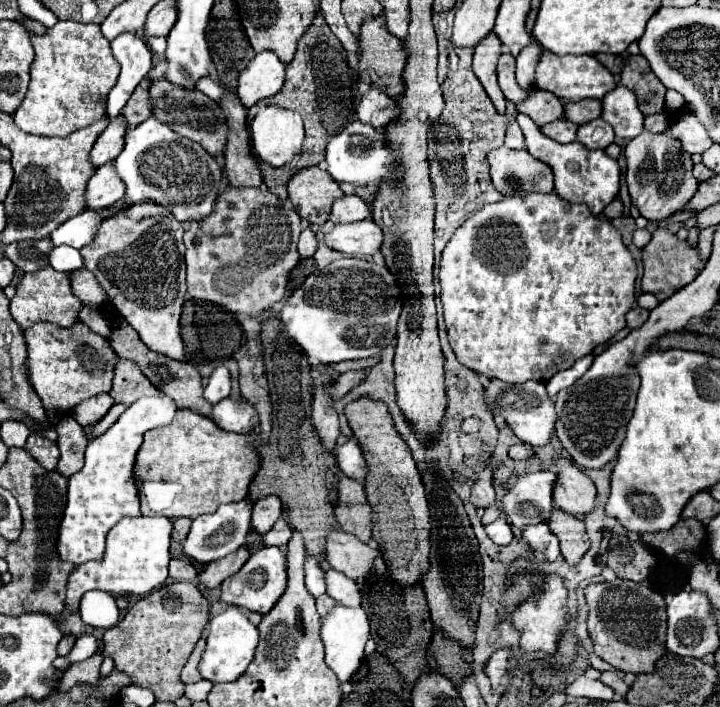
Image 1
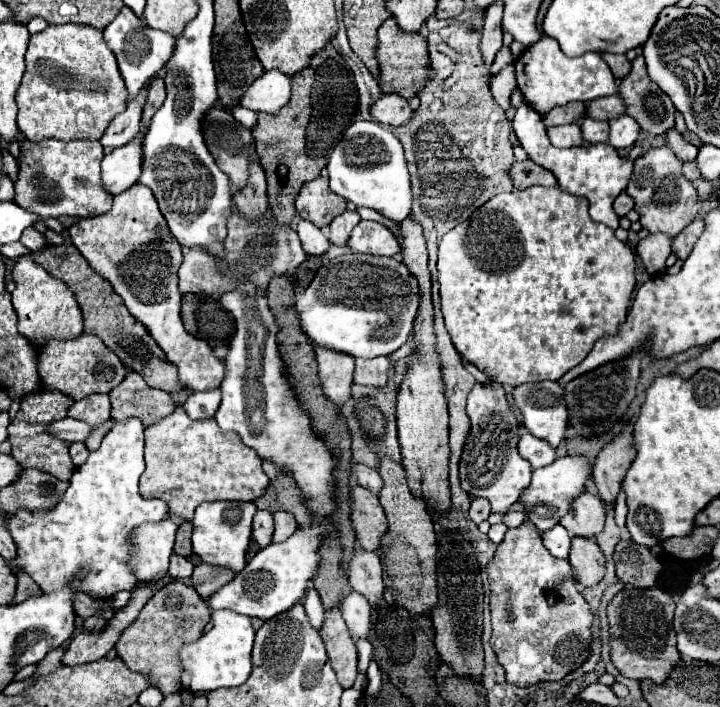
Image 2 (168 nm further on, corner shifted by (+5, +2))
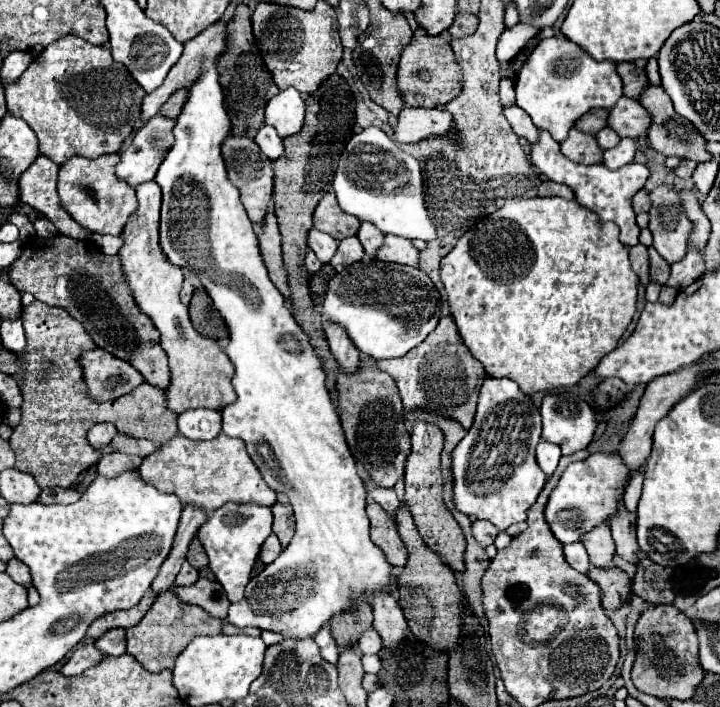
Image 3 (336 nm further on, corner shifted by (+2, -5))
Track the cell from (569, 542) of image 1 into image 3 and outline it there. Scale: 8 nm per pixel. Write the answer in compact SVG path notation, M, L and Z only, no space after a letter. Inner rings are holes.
M593 567L589 571L589 579L593 579L601 587L601 591L603 591L603 607L607 611L619 609L623 603L629 601L631 579L621 569Z

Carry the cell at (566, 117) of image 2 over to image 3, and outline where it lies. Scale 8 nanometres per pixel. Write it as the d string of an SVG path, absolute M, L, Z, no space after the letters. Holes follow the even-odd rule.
M593 109L589 111L587 115L583 115L579 121L577 121L577 129L579 131L585 131L585 133L599 133L603 127L607 127L607 117L609 117L609 111L607 109Z

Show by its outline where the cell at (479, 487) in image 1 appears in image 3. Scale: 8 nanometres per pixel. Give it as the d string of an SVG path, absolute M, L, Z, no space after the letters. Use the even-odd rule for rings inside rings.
M475 521L473 523L473 537L481 547L491 545L495 541L497 533L499 533L499 529L489 521Z

